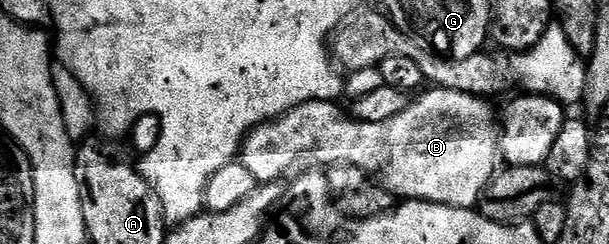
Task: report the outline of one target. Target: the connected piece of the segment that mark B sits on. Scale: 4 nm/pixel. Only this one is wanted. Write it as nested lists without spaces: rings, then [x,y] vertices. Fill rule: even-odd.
[[[436,86],[428,90],[410,102],[403,114],[395,114],[387,122],[363,122],[341,116],[332,100],[303,102],[303,106],[295,106],[276,120],[254,128],[242,143],[239,163],[255,174],[258,185],[285,178],[281,176],[296,166],[300,156],[313,159],[317,166],[388,166],[415,178],[417,185],[426,188],[426,193],[439,204],[473,208],[499,160],[495,112],[489,109],[490,101],[480,96]]]

